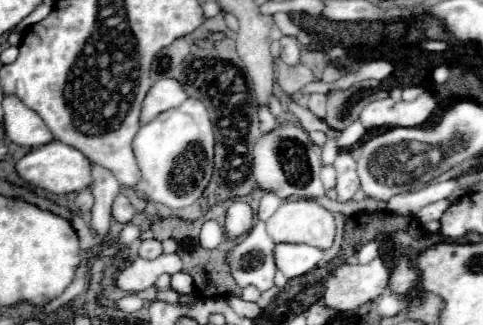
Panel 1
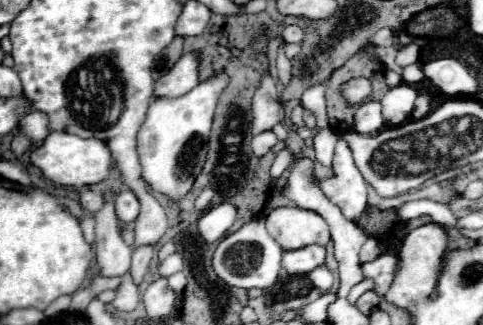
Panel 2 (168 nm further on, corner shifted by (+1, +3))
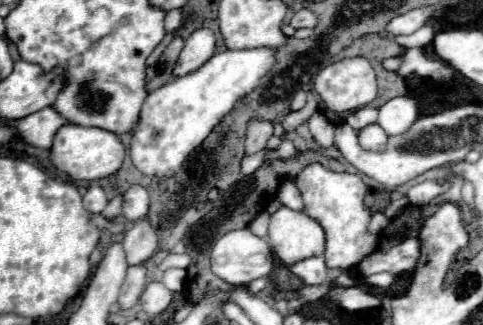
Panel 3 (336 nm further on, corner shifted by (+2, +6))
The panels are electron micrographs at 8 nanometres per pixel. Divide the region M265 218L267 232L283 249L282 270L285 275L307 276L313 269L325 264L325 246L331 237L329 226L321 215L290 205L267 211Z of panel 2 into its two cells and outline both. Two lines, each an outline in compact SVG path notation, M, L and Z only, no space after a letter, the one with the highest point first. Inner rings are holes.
M280 206L265 213L266 229L284 251L296 251L308 245L326 246L331 241L325 219L300 207Z
M308 245L296 251L284 251L282 255L282 270L285 275L307 276L313 269L325 264L325 246Z

